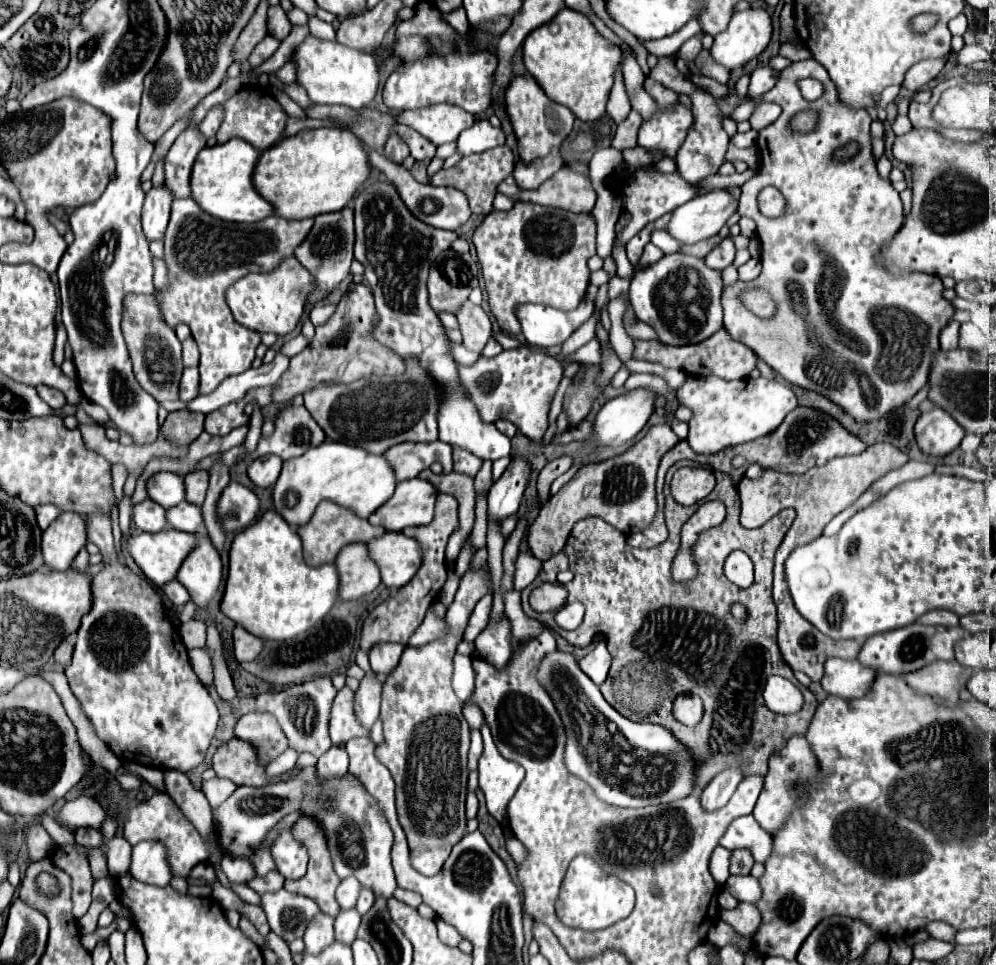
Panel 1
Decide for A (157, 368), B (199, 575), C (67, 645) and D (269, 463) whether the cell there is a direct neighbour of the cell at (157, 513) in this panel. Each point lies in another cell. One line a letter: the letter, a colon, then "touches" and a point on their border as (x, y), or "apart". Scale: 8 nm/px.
A: apart
B: apart
C: apart
D: apart

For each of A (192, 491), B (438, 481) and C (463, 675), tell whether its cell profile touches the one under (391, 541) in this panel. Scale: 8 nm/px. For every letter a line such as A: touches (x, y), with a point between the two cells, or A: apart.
A: apart
B: apart
C: apart

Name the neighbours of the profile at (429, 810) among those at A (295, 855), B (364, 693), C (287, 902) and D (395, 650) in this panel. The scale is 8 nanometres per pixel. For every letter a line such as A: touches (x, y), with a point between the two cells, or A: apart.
A: apart
B: touches (381, 700)
C: apart
D: touches (398, 660)

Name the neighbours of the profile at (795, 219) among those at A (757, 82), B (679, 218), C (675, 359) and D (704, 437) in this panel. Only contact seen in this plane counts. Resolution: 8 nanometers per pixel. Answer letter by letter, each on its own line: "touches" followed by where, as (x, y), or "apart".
A: touches (769, 89)
B: touches (738, 203)
C: touches (741, 342)
D: touches (784, 380)

